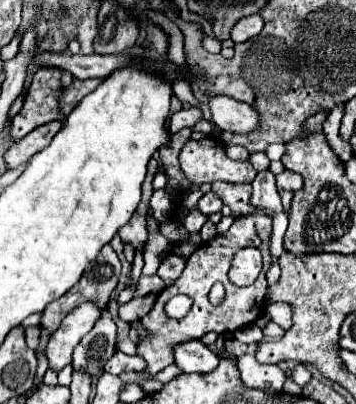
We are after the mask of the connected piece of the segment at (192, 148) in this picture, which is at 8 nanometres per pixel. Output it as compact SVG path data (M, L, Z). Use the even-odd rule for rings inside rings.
M204 137L200 141L190 139L180 155L180 169L192 183L252 183L256 177L254 167L248 161L232 161L224 153L224 145L218 139Z

